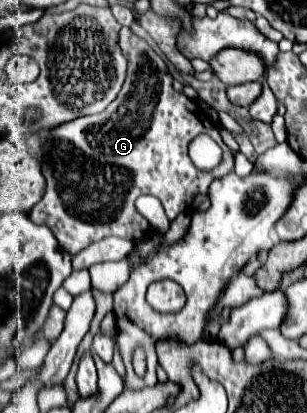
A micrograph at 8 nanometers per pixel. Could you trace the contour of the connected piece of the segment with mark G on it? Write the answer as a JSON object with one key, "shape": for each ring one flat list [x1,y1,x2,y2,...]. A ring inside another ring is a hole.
{"shape":[[130,28,120,30,120,50,128,60,128,74,126,82,118,94,118,98,100,114,74,118,56,126,54,130,40,130,36,134,38,150,36,158,42,161,42,173,46,180,46,191,42,200,29,212,29,218,36,224,46,224,52,234,56,236,60,248,68,254,78,254,82,246,102,240,106,236,120,236,126,240,142,240,150,230,150,224,144,216,138,214,134,202,142,194,156,196,166,210,166,216,174,220,180,212,190,210,194,198,198,194,206,194,208,186,214,178,226,176,234,168,236,152,226,146,226,158,222,164,212,172,200,172,194,168,192,160,188,158,188,144,198,134,210,132,218,140,216,126,206,118,200,106,186,98,184,94,172,88,172,76,164,60,138,36,132,34]]}

